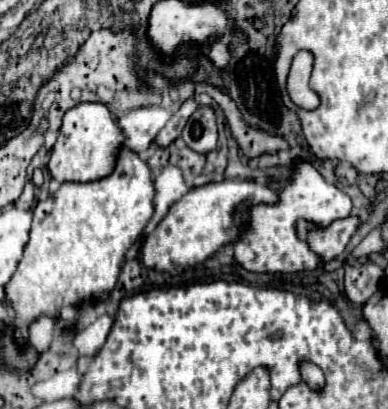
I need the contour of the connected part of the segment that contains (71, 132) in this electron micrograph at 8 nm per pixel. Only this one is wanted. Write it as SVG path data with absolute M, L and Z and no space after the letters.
M79 103L65 113L59 139L51 149L51 159L47 163L51 175L59 181L97 181L107 177L113 167L117 153L123 149L123 133L115 123L113 113L103 103Z

